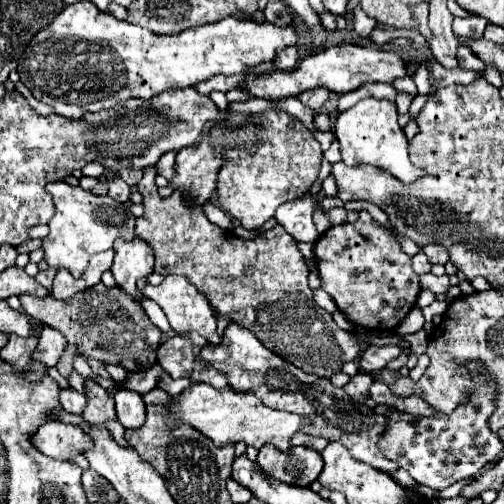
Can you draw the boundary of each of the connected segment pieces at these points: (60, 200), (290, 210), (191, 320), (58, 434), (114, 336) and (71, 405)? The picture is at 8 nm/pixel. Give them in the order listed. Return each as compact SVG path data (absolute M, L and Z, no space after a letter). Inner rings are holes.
M66 182L48 184L48 192L54 198L56 214L48 222L50 234L44 238L44 260L56 268L68 268L72 276L80 278L88 266L90 256L110 250L114 240L134 240L136 238L136 216L130 212L128 204L120 204L110 196L94 196L80 186L68 186Z
M306 194L304 198L298 198L298 200L292 200L292 202L286 202L284 206L280 206L280 210L276 210L274 218L296 240L314 242L318 238L318 230L316 230L316 226L308 226L308 216L314 214L314 208L318 206L318 202L320 202L318 194Z
M166 276L160 286L144 286L144 296L154 300L166 314L170 326L174 332L184 334L184 332L198 332L204 336L210 344L220 344L220 336L216 332L216 312L208 300L206 294L202 294L186 276Z
M46 422L44 426L40 426L40 430L36 432L32 444L36 448L40 448L42 454L56 458L56 460L72 460L76 458L76 452L84 454L86 450L90 450L92 438L90 434L86 434L86 430L82 430L80 426L74 424L66 424L66 422Z
M96 284L66 302L50 296L36 298L28 294L20 296L20 302L28 316L60 330L86 358L96 358L104 364L118 364L128 372L144 372L156 364L156 350L162 342L162 332L148 320L144 308L138 302L132 302L132 298L128 298L118 286L106 288L104 284Z
M62 390L60 392L60 402L62 402L62 408L74 416L82 416L88 400L84 394L78 394L76 390Z

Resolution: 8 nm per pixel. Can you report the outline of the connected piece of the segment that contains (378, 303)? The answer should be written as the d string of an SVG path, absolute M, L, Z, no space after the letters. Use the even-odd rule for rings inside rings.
M366 210L354 224L328 228L314 244L314 260L326 290L338 310L356 326L368 330L392 330L416 306L420 278L412 270L412 258L400 250L394 236Z

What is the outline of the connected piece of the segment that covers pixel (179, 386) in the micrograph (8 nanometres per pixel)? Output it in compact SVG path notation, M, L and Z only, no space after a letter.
M164 372L158 388L166 390L166 392L172 394L172 396L178 396L178 394L182 394L186 388L190 388L190 384L192 384L192 382L190 382L188 378L178 378L178 380L174 380L174 378L170 378L170 376Z

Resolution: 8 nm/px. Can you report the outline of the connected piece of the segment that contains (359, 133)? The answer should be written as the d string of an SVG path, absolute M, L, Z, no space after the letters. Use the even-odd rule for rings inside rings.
M366 98L356 106L344 110L338 116L334 128L334 134L340 140L342 160L348 166L372 164L390 172L400 182L414 182L420 178L420 168L416 168L408 158L408 140L404 136L404 130L398 126L398 112L394 102Z

